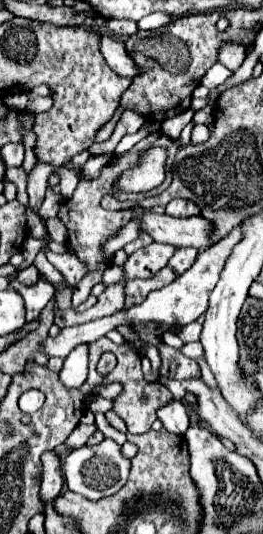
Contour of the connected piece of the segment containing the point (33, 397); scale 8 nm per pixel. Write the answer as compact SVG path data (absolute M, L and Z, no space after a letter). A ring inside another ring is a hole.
M26 391L22 397L20 397L20 409L24 413L32 413L36 409L40 409L44 403L44 395L40 391Z

